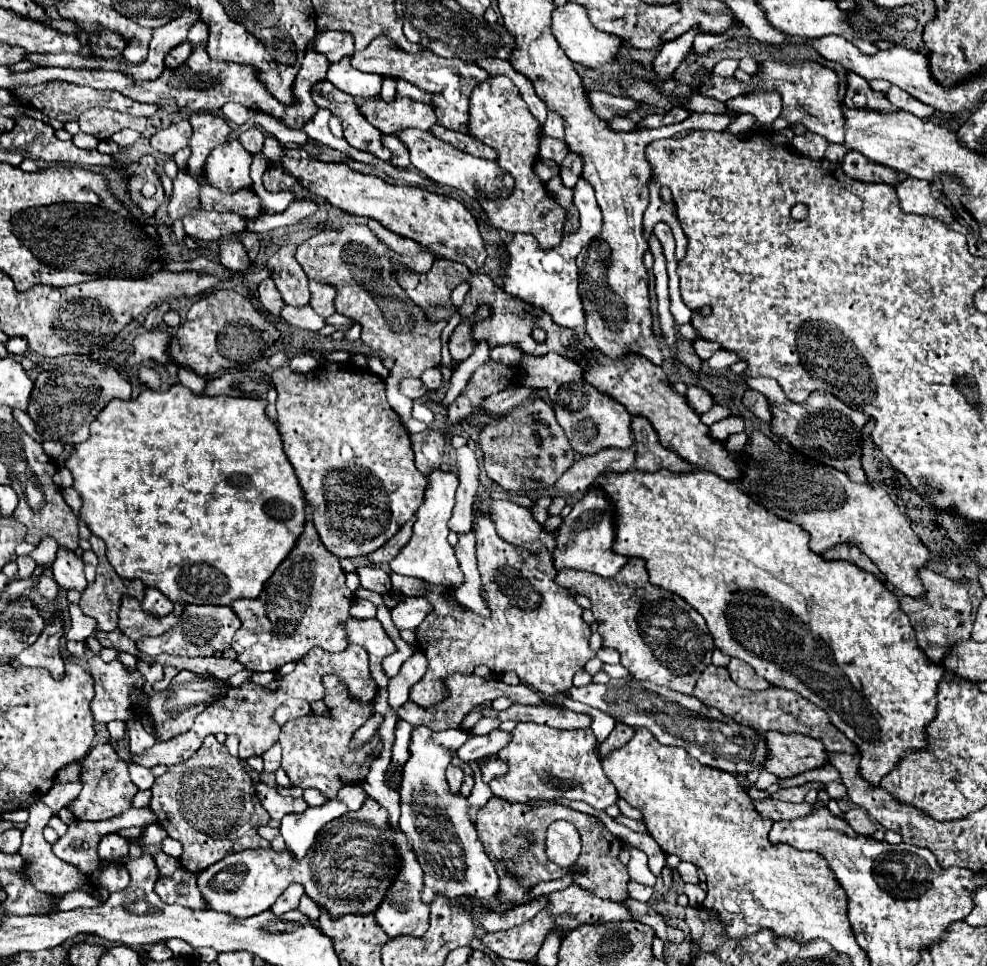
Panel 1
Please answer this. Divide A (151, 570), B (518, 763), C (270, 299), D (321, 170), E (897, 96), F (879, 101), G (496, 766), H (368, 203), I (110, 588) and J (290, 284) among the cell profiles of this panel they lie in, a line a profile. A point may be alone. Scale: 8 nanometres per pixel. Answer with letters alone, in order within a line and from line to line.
A
B
C
D H
E
F
G
I
J

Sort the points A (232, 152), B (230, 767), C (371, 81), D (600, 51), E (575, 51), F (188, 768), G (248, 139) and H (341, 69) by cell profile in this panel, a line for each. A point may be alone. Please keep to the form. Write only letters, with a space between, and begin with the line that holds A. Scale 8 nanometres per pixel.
A
B F
C H
D E
G

